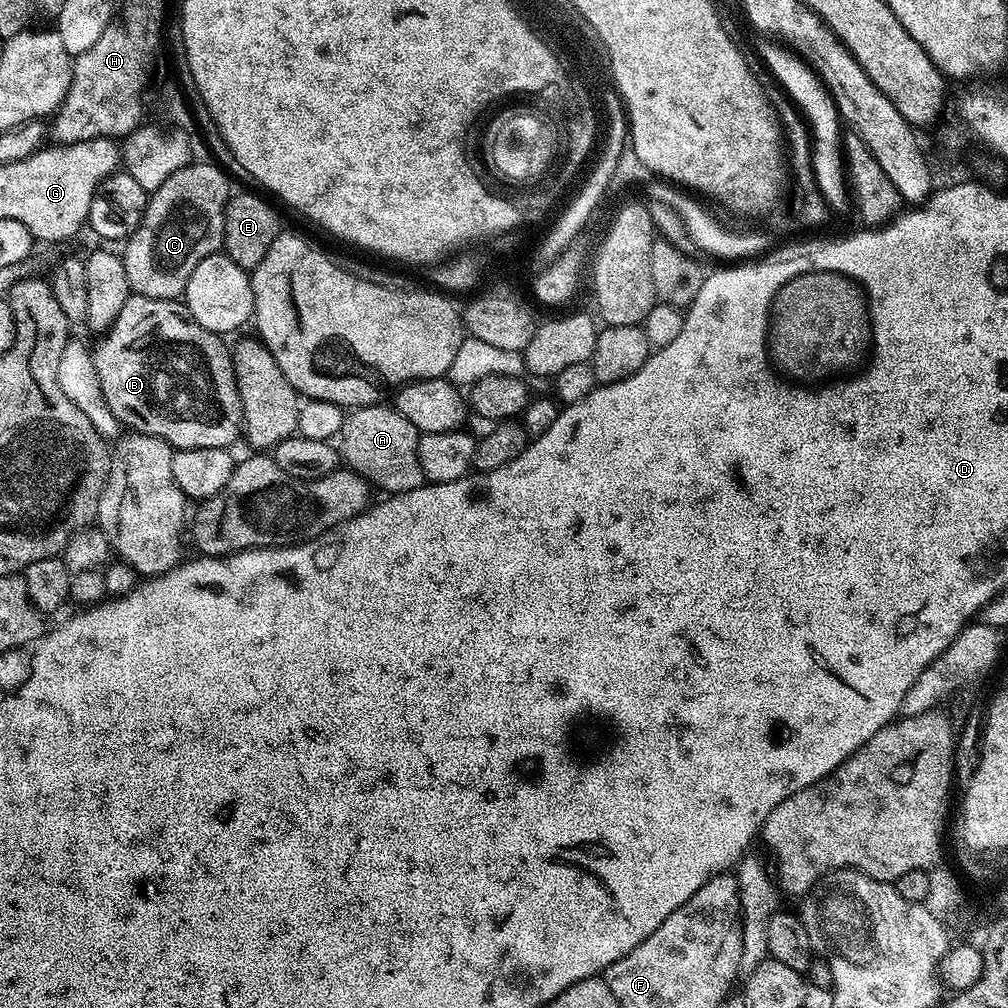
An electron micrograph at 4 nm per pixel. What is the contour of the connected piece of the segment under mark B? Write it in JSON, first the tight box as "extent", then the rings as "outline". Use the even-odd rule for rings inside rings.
{"extent":[92,295,244,449],"outline":[[[129,295],[126,306],[122,306],[122,314],[114,322],[114,326],[103,333],[101,342],[94,348],[92,361],[98,374],[98,382],[102,386],[102,394],[106,398],[106,406],[114,414],[114,418],[120,421],[125,429],[138,432],[146,436],[157,436],[172,445],[173,449],[182,448],[228,448],[232,442],[241,437],[244,421],[244,411],[241,406],[241,395],[238,394],[237,380],[234,378],[233,362],[229,345],[224,344],[219,335],[202,326],[188,315],[185,305],[179,299],[174,300],[155,300],[149,296]]]}

